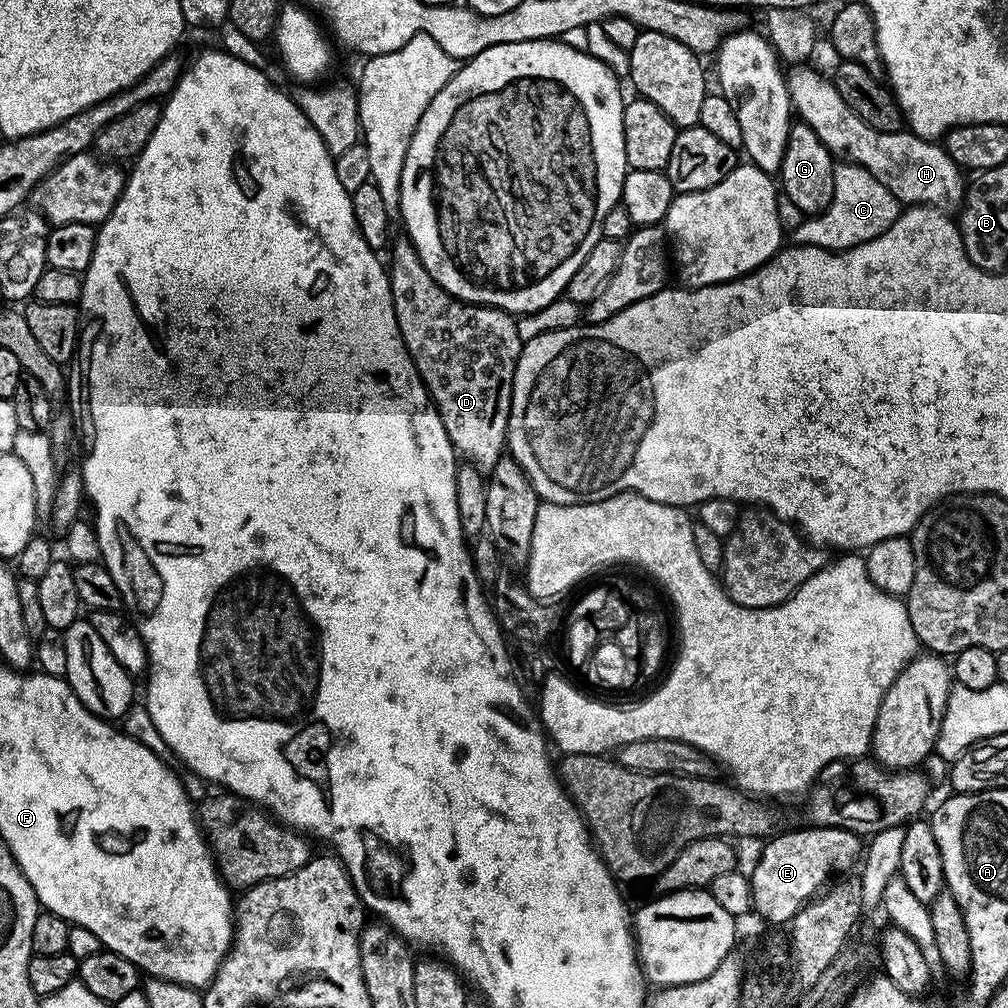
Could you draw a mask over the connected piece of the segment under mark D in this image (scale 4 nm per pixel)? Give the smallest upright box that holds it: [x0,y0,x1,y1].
[387,238,522,474]

